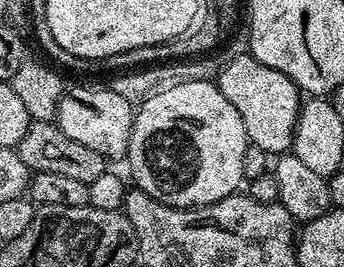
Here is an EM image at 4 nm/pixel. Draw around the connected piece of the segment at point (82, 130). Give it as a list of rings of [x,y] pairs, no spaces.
[[[110,86],[103,87],[75,87],[64,90],[59,108],[55,114],[59,128],[73,141],[86,145],[89,149],[97,149],[104,157],[111,155],[126,156],[131,126],[135,120],[133,104],[125,101],[125,97],[117,97]]]

